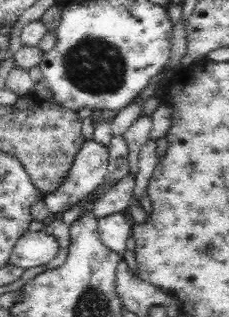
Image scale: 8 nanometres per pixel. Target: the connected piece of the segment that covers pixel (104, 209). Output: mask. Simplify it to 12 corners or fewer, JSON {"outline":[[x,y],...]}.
{"outline":[[130,172],[92,208],[99,220],[122,212],[134,200],[136,176]]}

